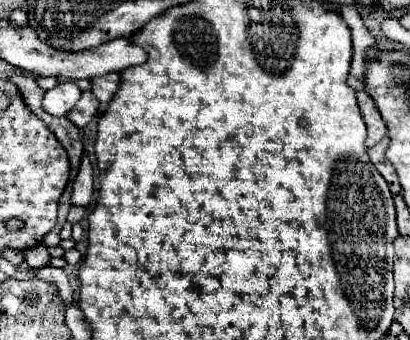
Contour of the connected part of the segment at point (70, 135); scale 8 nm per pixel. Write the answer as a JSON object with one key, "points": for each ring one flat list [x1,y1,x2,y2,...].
{"points":[[28,105,30,109,34,107,36,111,36,117,40,117,48,129,56,135,56,139,62,143,62,147,66,149,68,157,70,157,70,183,66,189,72,189,72,181,78,173,78,165,80,165,80,157,82,157,82,135,80,135,80,129,76,125,72,125,66,117,54,117,54,115,48,115,40,105]]}

